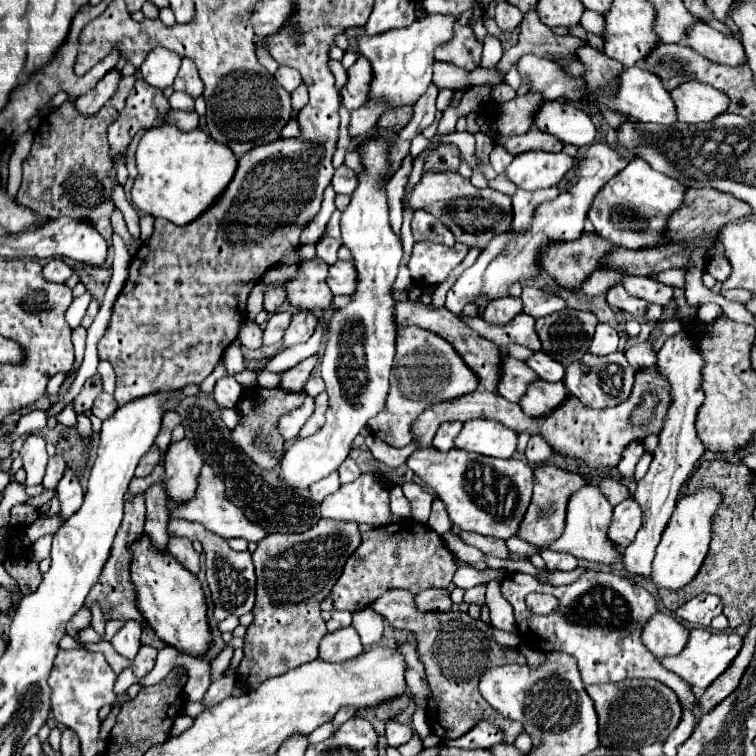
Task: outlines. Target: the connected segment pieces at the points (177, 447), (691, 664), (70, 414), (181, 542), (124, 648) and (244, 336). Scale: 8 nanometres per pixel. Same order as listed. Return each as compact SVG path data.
M190 439L172 441L164 453L166 467L166 493L172 501L186 501L194 497L196 477L202 467L202 455Z
M690 629L688 643L684 645L684 649L674 657L662 657L660 663L666 669L670 669L672 673L680 675L688 685L706 689L732 663L732 659L738 655L740 647L742 647L742 637L740 635L734 635L734 633L732 635L710 633L706 629Z
M68 403L62 411L60 411L60 415L58 415L58 423L62 423L62 425L76 425L76 411L74 411L74 403Z
M170 535L170 541L168 541L168 547L166 547L180 563L184 563L186 567L190 567L190 571L196 575L198 573L198 553L192 549L192 543L190 539L186 537L176 537L176 535Z
M134 619L124 621L124 625L116 631L116 635L112 637L112 645L114 649L124 655L124 657L134 657L138 647L140 647L140 633L142 633L142 625Z
M244 321L240 327L238 341L248 349L258 349L262 345L262 329L254 321Z

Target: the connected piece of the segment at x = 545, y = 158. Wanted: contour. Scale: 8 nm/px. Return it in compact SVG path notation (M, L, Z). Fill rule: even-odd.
M530 151L516 155L514 161L504 169L504 175L524 191L538 191L556 187L562 177L572 169L574 159L566 153Z

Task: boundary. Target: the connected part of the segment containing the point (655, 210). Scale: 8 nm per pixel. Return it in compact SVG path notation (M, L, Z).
M632 159L628 167L618 171L602 191L596 195L594 205L588 211L588 219L594 225L594 231L612 243L626 249L640 249L650 245L666 243L662 231L666 227L666 215L676 211L682 205L684 189L676 179L670 179L654 171L644 159Z

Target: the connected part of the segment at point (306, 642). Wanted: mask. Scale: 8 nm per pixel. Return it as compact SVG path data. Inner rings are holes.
M320 519L302 535L266 535L252 553L256 567L254 621L244 637L244 659L236 683L254 691L274 675L282 675L318 657L318 643L326 635L326 621L320 617L320 603L332 591L346 559L360 543L358 523Z

